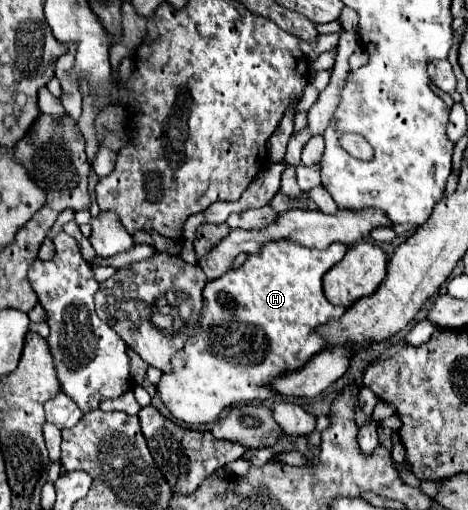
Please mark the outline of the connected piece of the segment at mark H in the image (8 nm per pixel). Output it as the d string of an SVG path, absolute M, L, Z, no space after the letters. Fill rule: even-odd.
M271 241L263 245L259 255L249 255L243 267L227 271L227 275L209 281L203 289L201 321L185 347L175 353L175 371L163 375L157 387L173 417L185 423L201 425L211 423L225 407L235 403L277 397L279 393L271 387L271 383L285 373L303 369L313 355L321 353L327 347L327 341L317 333L317 327L347 311L345 307L331 305L323 295L323 275L343 259L345 251L345 243L333 243L327 249L309 249L291 241Z

